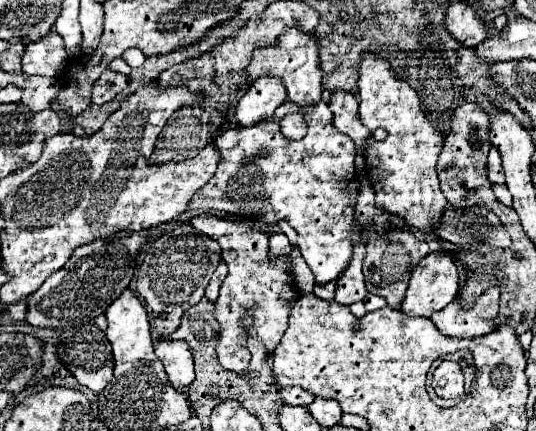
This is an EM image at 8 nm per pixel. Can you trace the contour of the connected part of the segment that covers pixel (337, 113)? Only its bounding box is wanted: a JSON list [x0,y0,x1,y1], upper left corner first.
[329,92,387,166]

